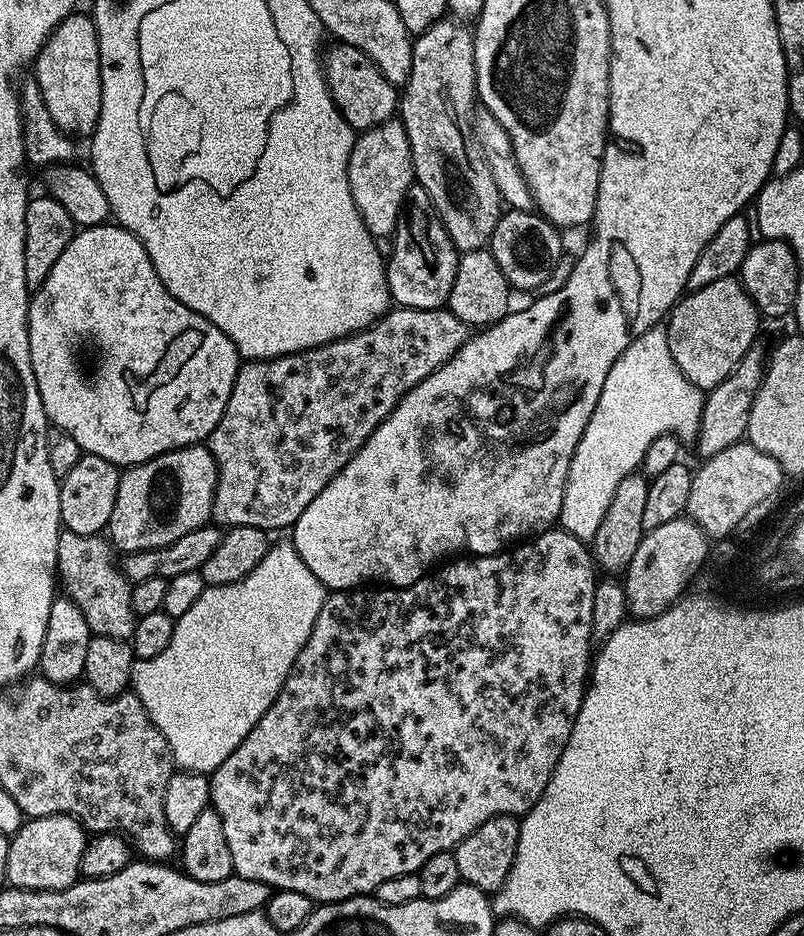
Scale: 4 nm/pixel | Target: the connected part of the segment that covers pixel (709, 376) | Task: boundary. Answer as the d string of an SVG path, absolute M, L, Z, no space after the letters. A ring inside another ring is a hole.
M727 276L710 286L689 291L676 301L666 320L668 345L677 369L697 389L709 390L727 379L738 367L740 359L757 343L754 326L762 326L762 318L754 318L756 306L746 302L746 289L738 290L734 278Z

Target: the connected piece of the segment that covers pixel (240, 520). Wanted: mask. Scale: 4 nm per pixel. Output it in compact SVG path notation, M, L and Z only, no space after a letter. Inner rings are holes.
M394 311L396 312L390 313L384 321L381 319L355 334L346 334L341 340L332 340L329 344L319 344L317 348L297 350L290 353L289 356L275 356L273 360L248 362L237 371L236 377L231 380L226 392L228 401L224 404L224 417L216 425L214 425L215 423L211 425L206 436L206 447L212 453L212 460L216 464L216 488L212 494L210 516L213 521L217 520L217 522L215 521L217 525L269 530L268 528L285 527L284 529L287 529L295 524L296 519L302 514L302 510L306 510L306 506L310 506L310 502L328 484L334 473L348 463L351 456L367 440L368 435L392 413L397 402L411 388L418 386L418 382L422 382L433 370L441 368L456 352L458 340L448 333L447 326L436 317L435 311Z

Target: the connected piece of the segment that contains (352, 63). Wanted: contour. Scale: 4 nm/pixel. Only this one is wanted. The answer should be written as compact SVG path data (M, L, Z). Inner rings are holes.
M336 46L336 49L326 56L326 87L340 115L353 130L367 130L383 124L393 117L398 108L397 89L375 64L356 48Z

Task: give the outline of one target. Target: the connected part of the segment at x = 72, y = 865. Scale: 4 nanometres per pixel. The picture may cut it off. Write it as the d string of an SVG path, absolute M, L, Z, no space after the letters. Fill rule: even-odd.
M38 816L20 825L11 837L8 857L2 869L13 888L27 888L30 892L56 892L74 883L80 858L86 847L86 832L74 816Z

